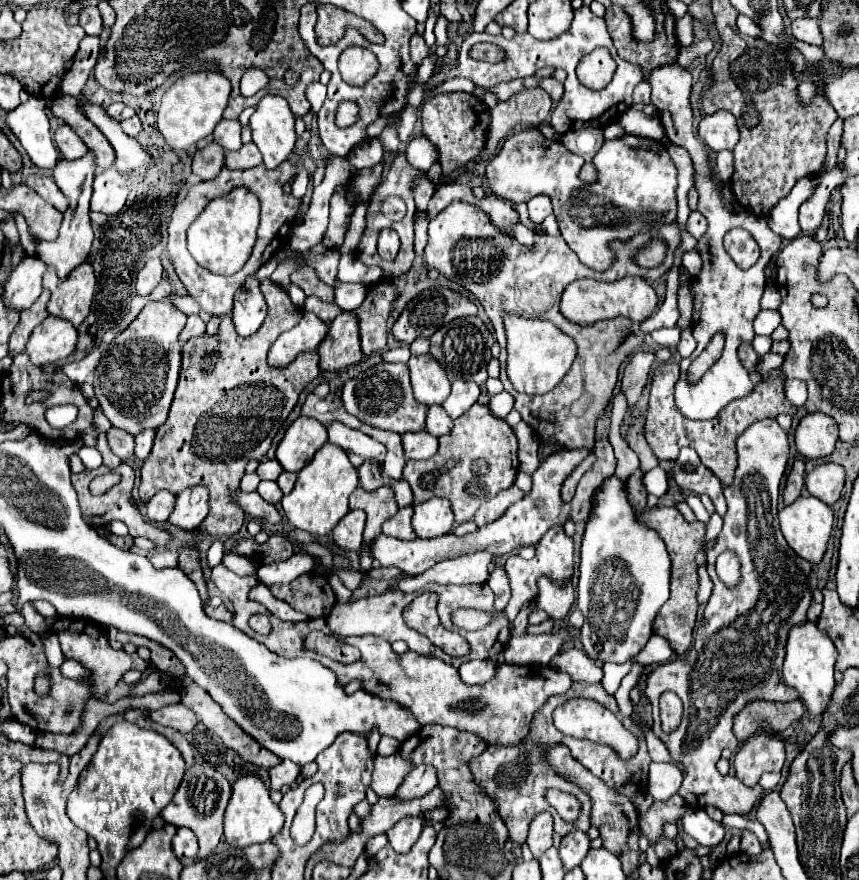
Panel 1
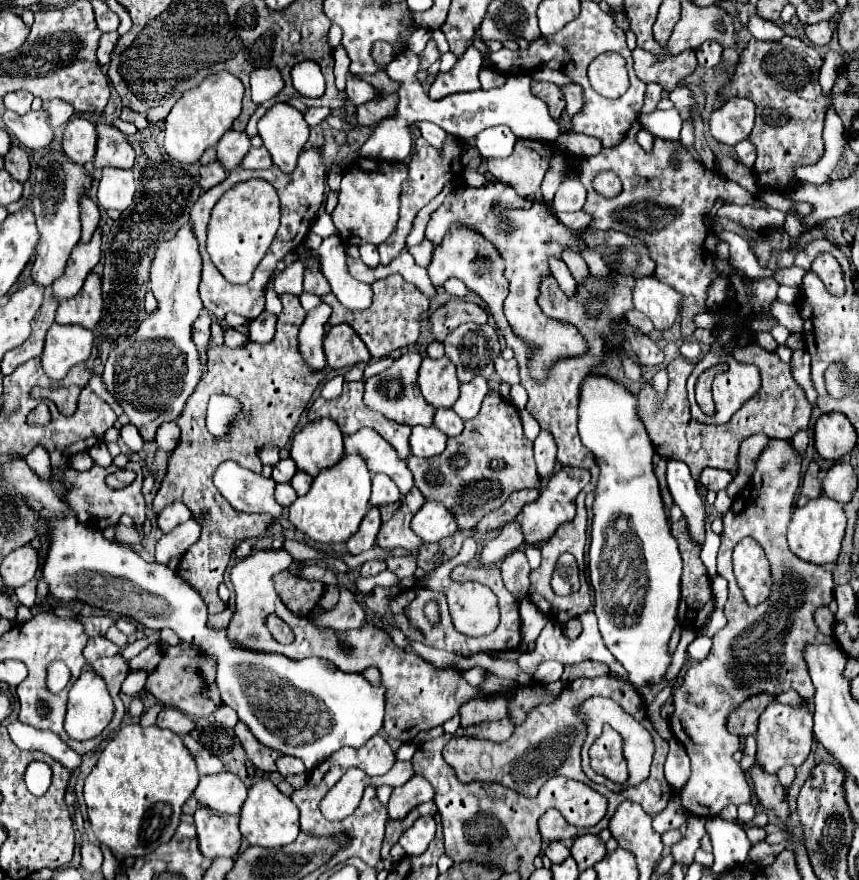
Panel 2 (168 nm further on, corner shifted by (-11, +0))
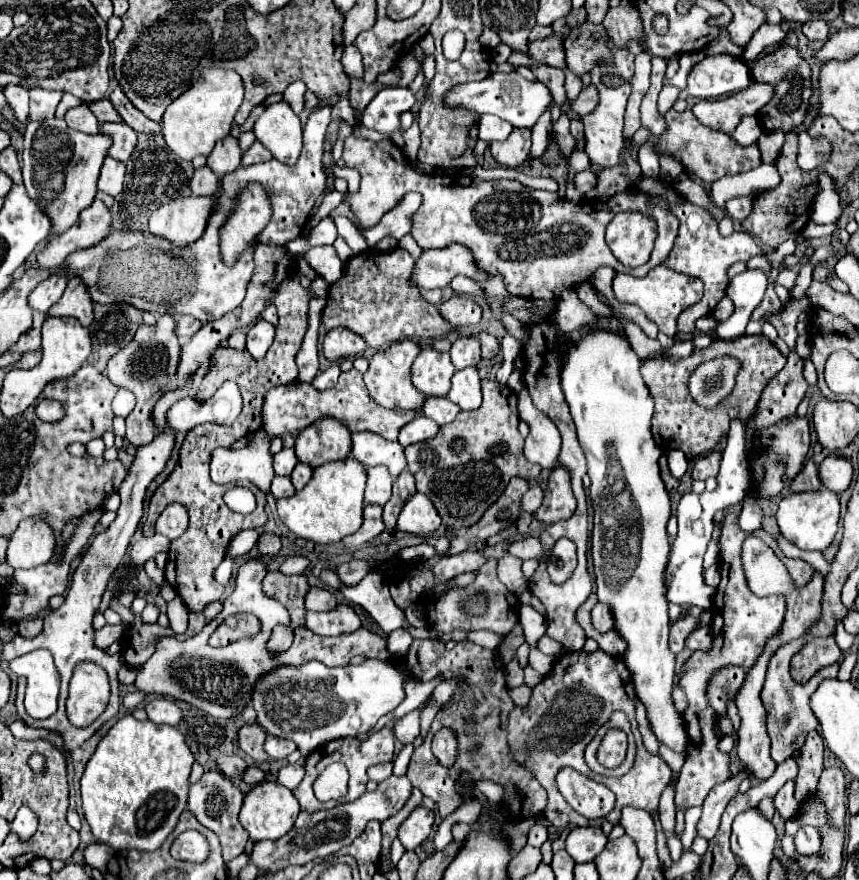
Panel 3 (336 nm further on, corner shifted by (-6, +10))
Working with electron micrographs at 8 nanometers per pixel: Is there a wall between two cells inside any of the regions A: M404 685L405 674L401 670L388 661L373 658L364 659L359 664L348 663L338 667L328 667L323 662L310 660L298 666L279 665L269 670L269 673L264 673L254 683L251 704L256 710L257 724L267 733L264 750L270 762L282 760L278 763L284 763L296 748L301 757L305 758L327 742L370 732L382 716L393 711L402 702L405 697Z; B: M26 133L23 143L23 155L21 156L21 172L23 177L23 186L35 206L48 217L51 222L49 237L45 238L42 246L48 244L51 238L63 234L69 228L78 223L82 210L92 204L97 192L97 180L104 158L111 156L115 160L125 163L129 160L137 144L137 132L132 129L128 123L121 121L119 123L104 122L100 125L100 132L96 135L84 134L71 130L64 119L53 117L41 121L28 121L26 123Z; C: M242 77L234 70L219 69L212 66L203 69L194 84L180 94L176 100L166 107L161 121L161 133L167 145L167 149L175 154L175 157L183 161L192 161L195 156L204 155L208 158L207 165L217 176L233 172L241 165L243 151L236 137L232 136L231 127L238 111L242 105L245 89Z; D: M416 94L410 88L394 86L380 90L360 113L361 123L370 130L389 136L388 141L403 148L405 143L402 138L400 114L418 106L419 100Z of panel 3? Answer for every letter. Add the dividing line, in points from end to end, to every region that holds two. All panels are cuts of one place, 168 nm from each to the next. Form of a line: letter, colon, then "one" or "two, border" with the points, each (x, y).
A: two, border (267, 735), (271, 734), (290, 739), (297, 747)
B: two, border (99, 132), (107, 135), (110, 139), (110, 145), (106, 151), (107, 155)
C: two, border (231, 133), (228, 133), (220, 140), (207, 157)
D: one

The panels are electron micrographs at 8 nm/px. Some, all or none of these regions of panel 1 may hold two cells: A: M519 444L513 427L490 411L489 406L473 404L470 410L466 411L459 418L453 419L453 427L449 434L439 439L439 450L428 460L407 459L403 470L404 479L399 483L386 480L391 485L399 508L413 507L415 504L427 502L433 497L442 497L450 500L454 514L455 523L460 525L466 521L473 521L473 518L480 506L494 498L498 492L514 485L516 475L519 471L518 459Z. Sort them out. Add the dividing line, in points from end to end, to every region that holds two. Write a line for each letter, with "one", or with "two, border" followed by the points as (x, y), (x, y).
A: two, border (403, 479), (410, 487), (414, 505)

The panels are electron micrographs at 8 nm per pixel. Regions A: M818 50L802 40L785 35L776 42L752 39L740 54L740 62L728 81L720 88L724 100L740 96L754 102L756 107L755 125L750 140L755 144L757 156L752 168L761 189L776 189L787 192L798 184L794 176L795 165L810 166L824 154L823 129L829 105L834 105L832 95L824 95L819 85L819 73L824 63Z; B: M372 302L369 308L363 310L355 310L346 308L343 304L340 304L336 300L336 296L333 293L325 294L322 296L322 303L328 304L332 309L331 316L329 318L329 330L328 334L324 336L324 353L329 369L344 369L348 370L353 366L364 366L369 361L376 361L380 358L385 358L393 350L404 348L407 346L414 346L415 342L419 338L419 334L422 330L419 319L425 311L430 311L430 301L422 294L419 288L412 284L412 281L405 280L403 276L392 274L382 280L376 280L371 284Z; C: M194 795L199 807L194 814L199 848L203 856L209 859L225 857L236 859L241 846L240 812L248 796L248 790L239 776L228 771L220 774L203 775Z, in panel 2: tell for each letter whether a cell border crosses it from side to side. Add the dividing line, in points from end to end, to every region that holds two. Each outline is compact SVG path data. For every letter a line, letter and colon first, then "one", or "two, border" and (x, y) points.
A: one
B: two, border (332, 327), (338, 323), (346, 323), (364, 343), (373, 359)
C: two, border (199, 805), (213, 808), (217, 812), (230, 812), (239, 815)

